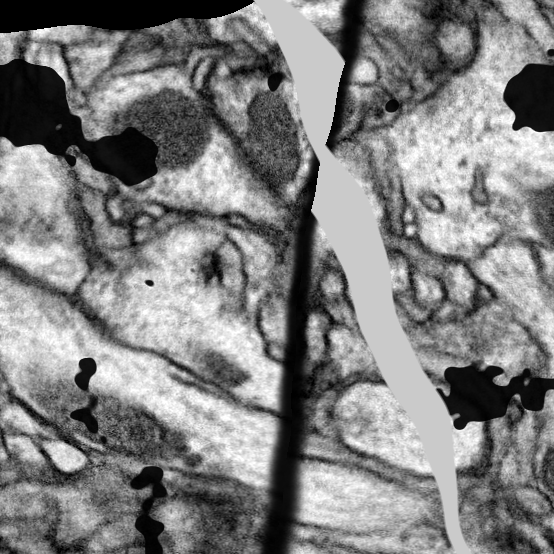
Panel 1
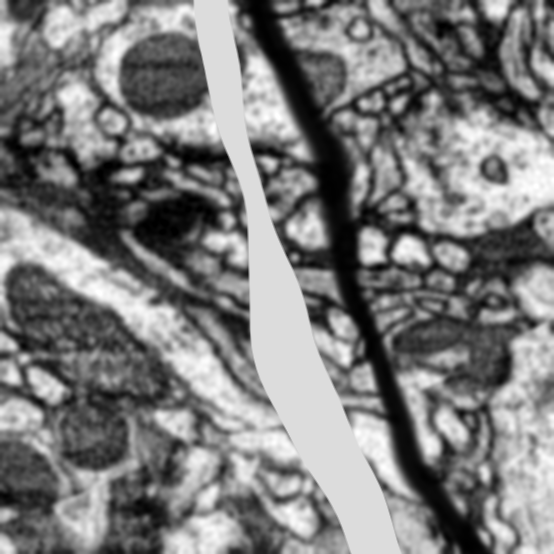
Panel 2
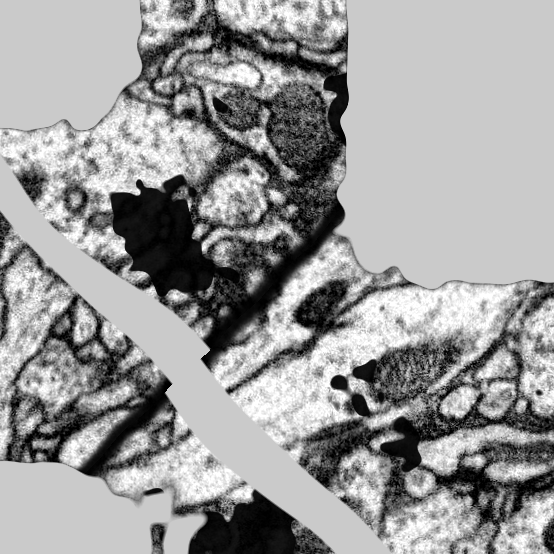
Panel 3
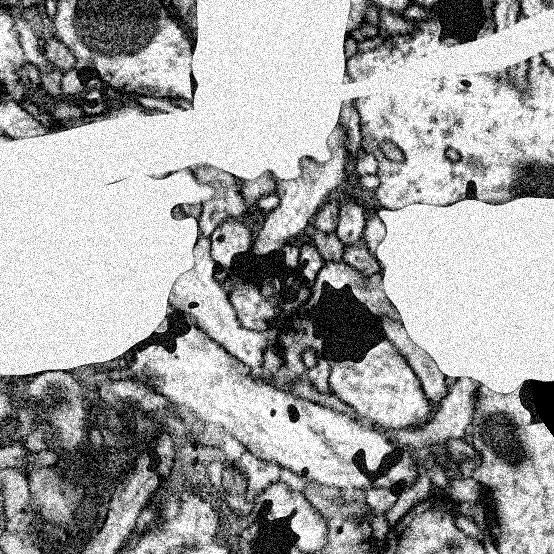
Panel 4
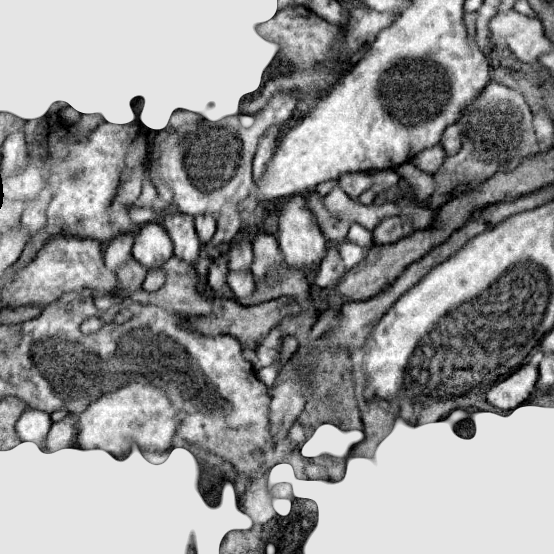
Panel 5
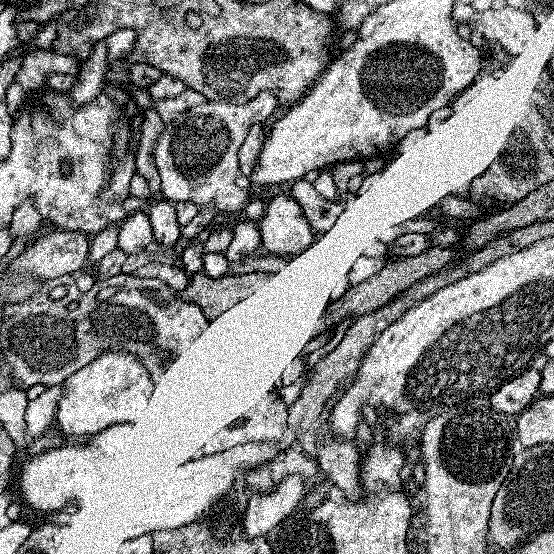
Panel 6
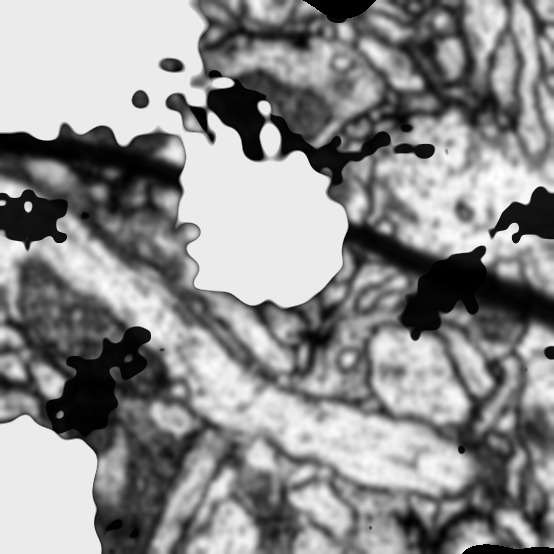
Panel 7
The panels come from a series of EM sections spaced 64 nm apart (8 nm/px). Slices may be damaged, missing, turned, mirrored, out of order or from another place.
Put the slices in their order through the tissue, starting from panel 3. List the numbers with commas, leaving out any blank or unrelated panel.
3, 1, 4, 7, 2, 6, 5

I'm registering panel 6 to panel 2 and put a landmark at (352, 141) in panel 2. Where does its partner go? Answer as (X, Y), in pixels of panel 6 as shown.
(179, 123)

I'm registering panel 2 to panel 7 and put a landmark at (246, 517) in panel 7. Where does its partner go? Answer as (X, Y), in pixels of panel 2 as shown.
(233, 532)

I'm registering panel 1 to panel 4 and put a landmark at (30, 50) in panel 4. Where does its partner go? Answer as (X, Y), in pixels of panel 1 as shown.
(65, 177)

